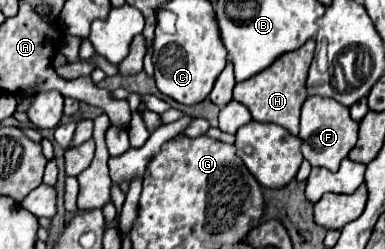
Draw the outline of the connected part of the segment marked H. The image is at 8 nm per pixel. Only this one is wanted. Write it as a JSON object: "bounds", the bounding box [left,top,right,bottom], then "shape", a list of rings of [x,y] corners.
{"bounds":[233,38,315,136],"shape":[[[311,38],[297,52],[291,52],[289,56],[281,56],[281,60],[277,60],[277,64],[271,64],[265,72],[259,72],[257,76],[235,84],[233,100],[247,106],[253,120],[279,124],[289,134],[297,136],[297,132],[299,132],[299,112],[301,112],[303,102],[309,98],[305,82],[307,82],[309,64],[313,60],[313,52],[315,52],[315,40]]]}

